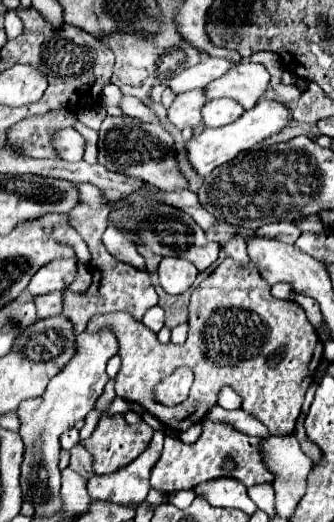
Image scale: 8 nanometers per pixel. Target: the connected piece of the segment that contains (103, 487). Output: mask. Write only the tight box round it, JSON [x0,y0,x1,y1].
[88,431,164,505]

